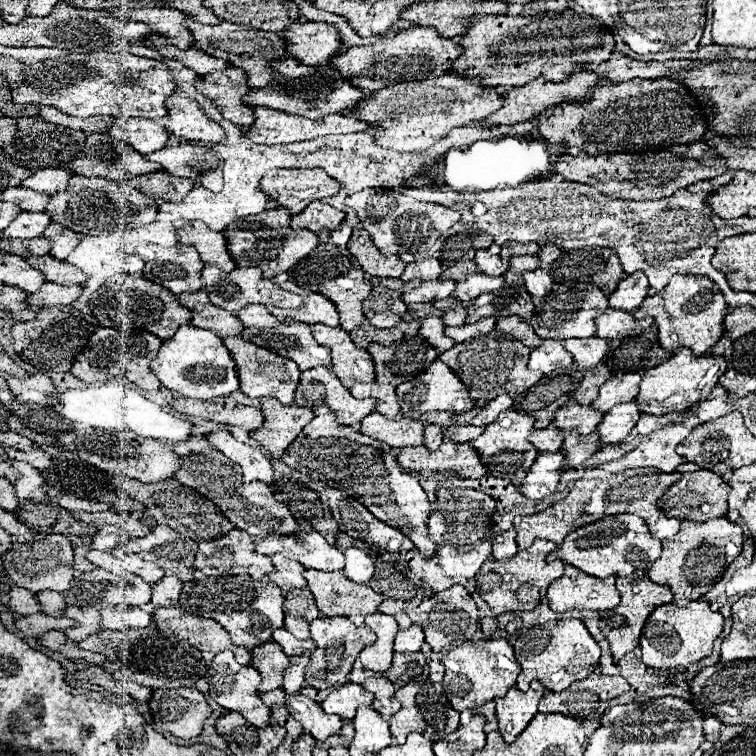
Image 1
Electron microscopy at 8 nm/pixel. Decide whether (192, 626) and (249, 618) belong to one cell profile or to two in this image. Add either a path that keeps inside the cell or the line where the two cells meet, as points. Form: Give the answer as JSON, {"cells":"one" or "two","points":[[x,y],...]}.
{"cells":"two","points":[[179,606],[198,617],[216,620],[216,623],[219,623],[228,632],[229,638],[234,645],[250,650]]}

